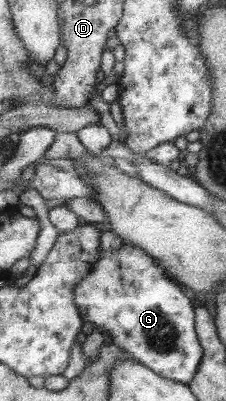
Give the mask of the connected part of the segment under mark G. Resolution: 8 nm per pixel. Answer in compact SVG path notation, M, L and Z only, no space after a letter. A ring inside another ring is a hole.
M127 242L119 252L102 251L101 260L75 293L85 322L105 331L111 342L133 353L139 363L188 385L195 380L205 358L197 330L196 302L146 250Z

